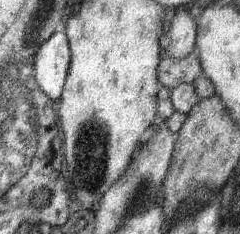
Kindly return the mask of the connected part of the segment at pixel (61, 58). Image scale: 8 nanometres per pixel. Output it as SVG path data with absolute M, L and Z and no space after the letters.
M61 29L40 46L34 59L38 86L53 101L60 100L64 92L70 62L69 41Z

